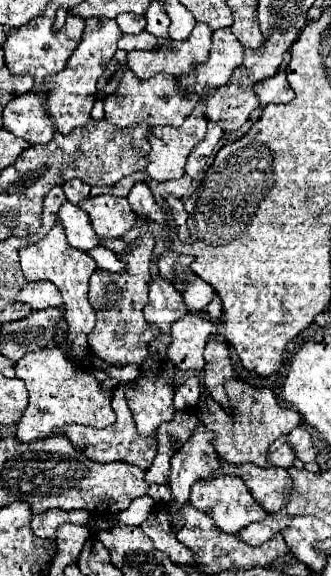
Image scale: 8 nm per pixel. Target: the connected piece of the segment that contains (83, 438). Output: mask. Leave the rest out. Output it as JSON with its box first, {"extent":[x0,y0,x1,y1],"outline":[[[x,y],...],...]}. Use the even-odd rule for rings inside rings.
{"extent":[65,384,157,470],"outline":[[[125,384],[121,388],[117,388],[113,392],[113,412],[117,414],[117,420],[115,424],[111,424],[109,428],[103,428],[103,430],[95,430],[95,428],[85,428],[85,426],[77,426],[77,424],[67,424],[65,426],[65,436],[69,438],[69,442],[79,450],[83,452],[89,460],[97,460],[97,462],[113,462],[113,460],[121,460],[121,462],[129,462],[129,464],[135,464],[143,470],[147,470],[151,464],[153,464],[153,458],[157,454],[157,440],[141,440],[137,436],[137,430],[135,430],[135,424],[133,424],[133,418],[131,418],[131,412],[129,412],[129,406],[127,406],[127,400],[125,400],[125,388],[129,388],[131,384]]]}

